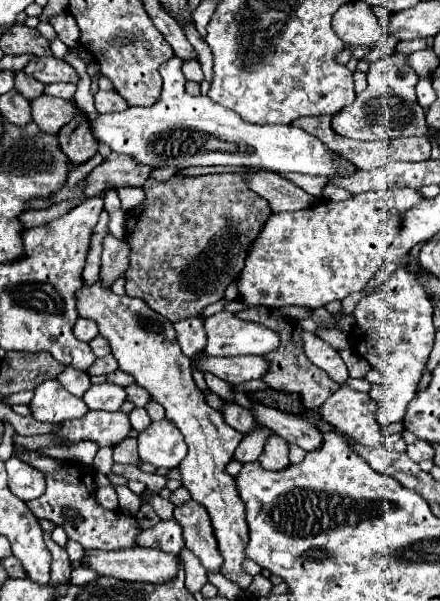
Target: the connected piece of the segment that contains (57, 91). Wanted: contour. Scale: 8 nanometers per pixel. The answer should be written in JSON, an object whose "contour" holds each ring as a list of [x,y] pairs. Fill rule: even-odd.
{"contour":[[[53,83],[53,85],[45,87],[47,95],[63,97],[63,99],[73,99],[75,91],[77,91],[77,85],[73,85],[73,83]]]}

